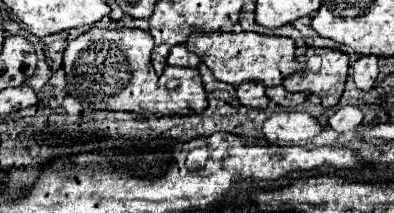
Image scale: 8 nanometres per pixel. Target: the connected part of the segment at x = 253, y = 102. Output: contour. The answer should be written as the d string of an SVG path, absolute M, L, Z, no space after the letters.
M242 83L236 87L238 99L244 107L254 107L254 109L266 109L270 99L264 93L262 83Z

